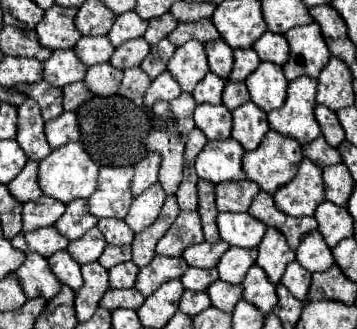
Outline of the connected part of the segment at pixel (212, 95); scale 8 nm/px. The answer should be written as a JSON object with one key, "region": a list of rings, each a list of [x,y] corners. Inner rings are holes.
{"region":[[[207,72],[207,76],[195,86],[193,98],[197,104],[209,102],[209,104],[221,104],[221,92],[223,92],[225,80],[215,76],[213,72]]]}

